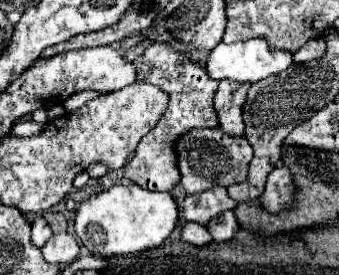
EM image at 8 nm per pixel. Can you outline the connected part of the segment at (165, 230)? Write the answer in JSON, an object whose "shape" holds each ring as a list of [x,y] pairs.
{"shape":[[[115,184],[77,206],[75,234],[95,256],[135,254],[165,242],[177,224],[177,204],[169,192],[153,192],[137,184]]]}

